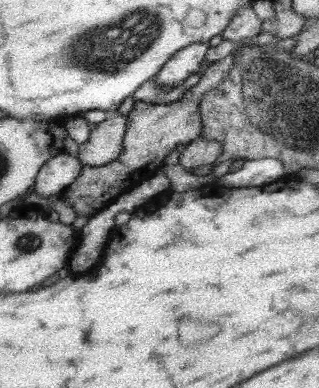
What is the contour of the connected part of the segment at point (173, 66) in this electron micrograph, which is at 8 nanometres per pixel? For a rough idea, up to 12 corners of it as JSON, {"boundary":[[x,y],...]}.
{"boundary":[[208,42],[174,53],[153,77],[159,89],[178,87],[198,73]]}

